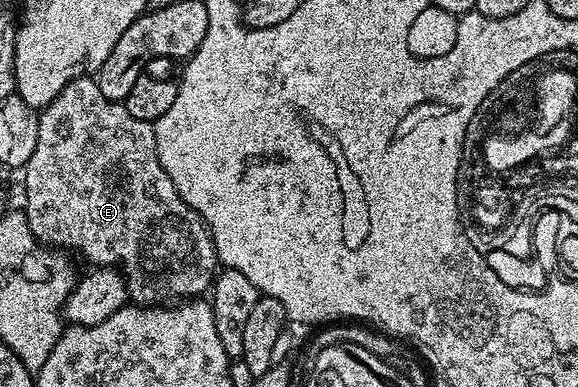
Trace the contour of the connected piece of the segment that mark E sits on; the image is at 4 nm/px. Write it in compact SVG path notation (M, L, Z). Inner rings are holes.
M83 77L71 80L52 102L41 108L38 127L39 139L36 141L31 159L24 166L24 173L26 173L24 214L39 243L61 249L66 253L73 253L75 256L83 255L94 267L119 268L126 280L129 298L138 305L162 305L167 301L185 301L205 296L211 290L216 274L214 242L210 240L210 232L206 230L205 223L176 193L176 185L172 185L168 173L164 173L156 153L156 137L151 120L132 117L132 113L128 113L128 109L121 102L104 97L104 93L100 93L98 84L93 78Z

